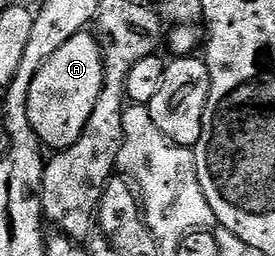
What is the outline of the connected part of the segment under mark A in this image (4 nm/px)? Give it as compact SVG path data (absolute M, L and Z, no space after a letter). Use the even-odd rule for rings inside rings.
M84 30L69 38L69 42L65 42L65 46L61 46L61 50L57 50L57 54L49 57L45 66L41 66L41 70L37 70L37 78L33 80L33 86L29 90L29 122L33 122L33 128L37 130L41 142L48 149L68 148L83 137L89 118L103 92L105 52L100 41L92 33L91 37L89 33L90 31Z

